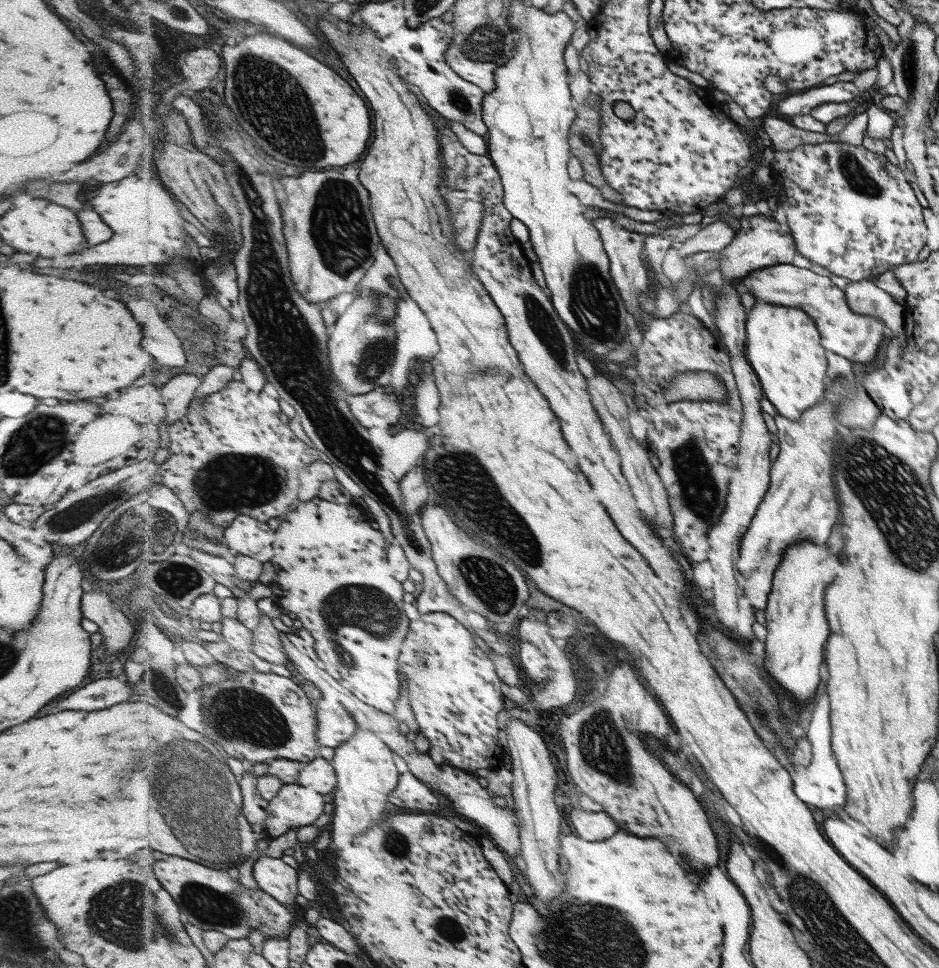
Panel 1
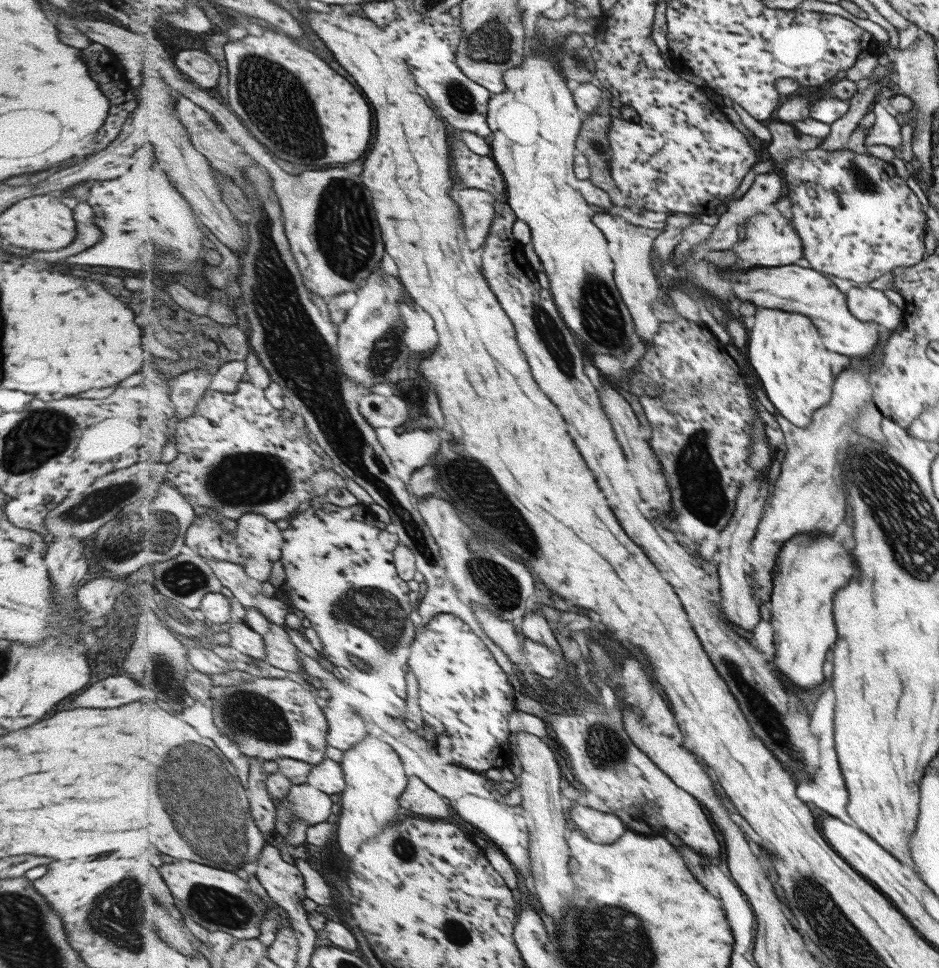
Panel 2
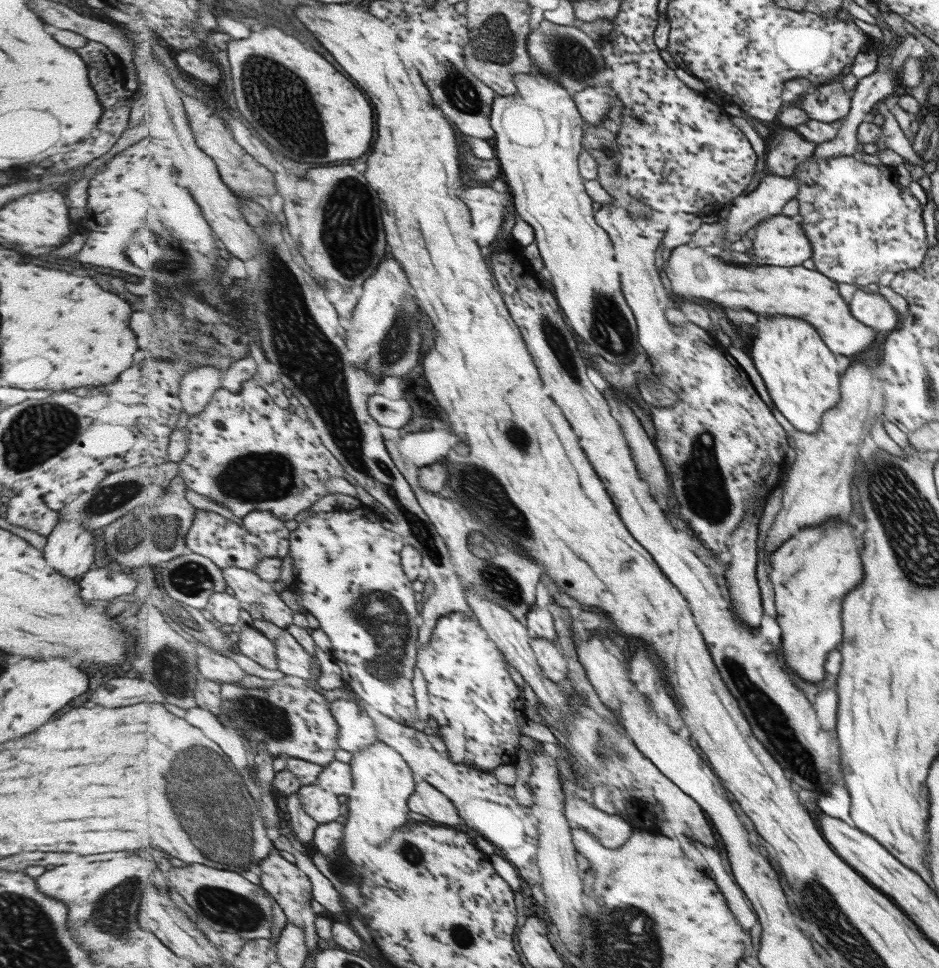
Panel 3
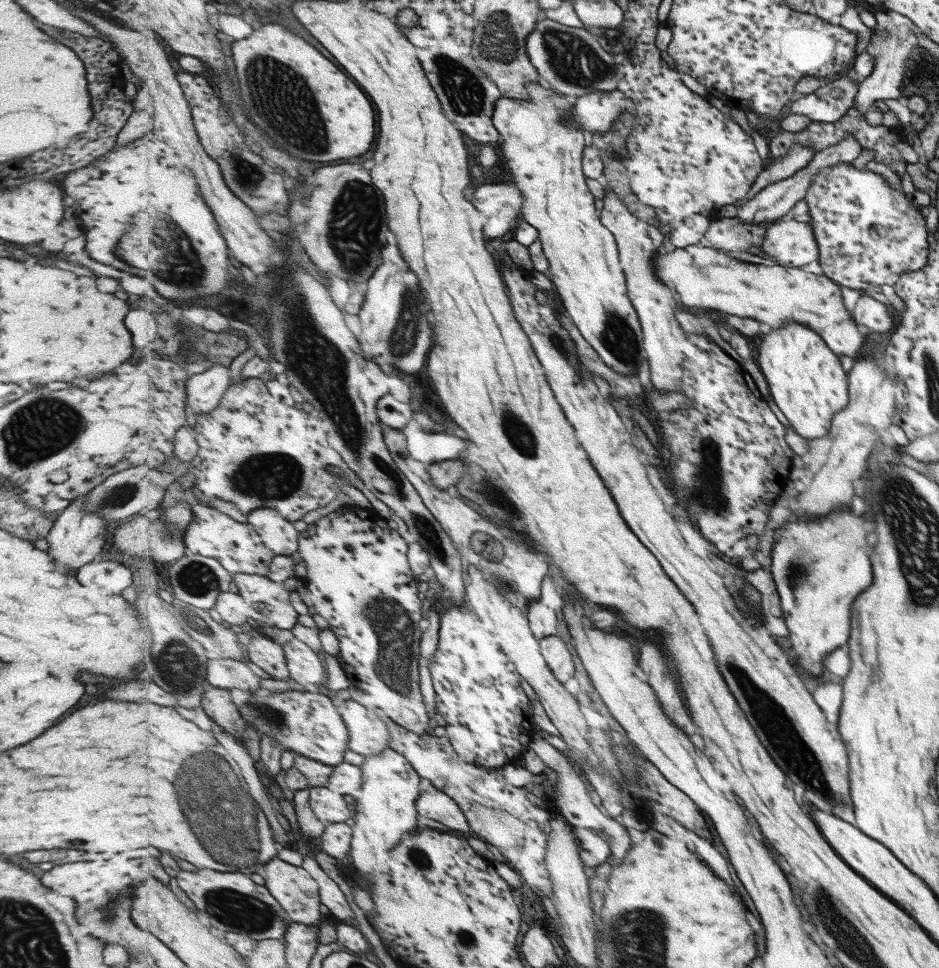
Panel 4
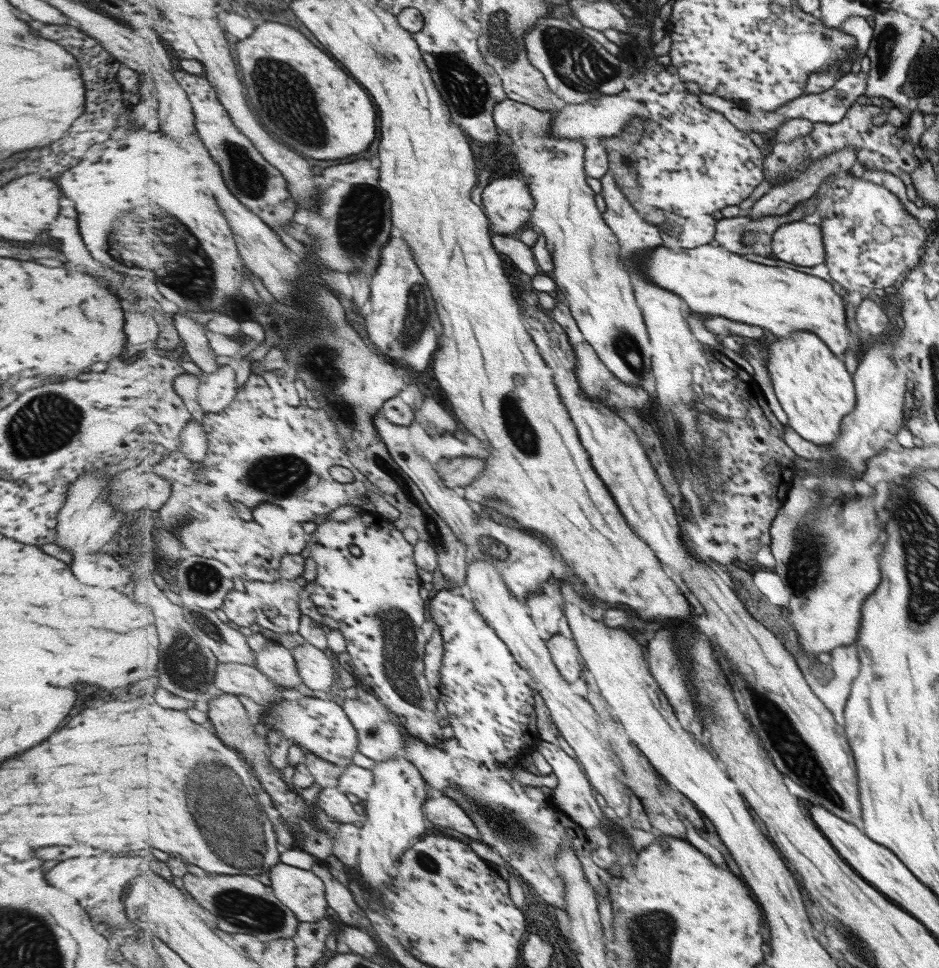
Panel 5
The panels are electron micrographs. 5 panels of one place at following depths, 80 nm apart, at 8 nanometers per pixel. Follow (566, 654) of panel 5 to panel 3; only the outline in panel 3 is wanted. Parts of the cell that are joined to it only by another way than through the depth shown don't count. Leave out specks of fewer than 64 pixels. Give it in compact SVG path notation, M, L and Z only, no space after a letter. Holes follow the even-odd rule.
M534 639L531 645L539 664L551 680L561 682L569 676L569 664L559 641Z

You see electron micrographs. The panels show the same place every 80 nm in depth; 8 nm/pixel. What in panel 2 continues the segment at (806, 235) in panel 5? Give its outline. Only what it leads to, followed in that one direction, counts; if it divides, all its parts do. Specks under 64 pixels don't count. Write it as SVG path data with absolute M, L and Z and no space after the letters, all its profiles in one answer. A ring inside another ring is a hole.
M759 214L750 218L745 226L745 240L739 242L734 252L740 258L739 266L731 269L735 272L743 272L745 269L755 267L777 267L781 265L795 264L804 257L803 239L798 235L792 220L783 216L773 217L767 214Z

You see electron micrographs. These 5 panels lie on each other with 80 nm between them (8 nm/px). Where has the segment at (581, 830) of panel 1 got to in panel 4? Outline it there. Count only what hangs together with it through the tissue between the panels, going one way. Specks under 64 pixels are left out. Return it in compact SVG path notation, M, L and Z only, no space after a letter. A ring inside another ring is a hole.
M534 735L531 738L530 748L535 755L542 761L542 763L549 769L555 772L555 788L553 788L554 798L556 798L559 811L566 818L569 824L573 827L586 828L596 830L602 836L609 836L607 850L611 852L611 855L606 859L601 866L596 866L597 872L593 878L589 878L589 886L591 886L591 903L593 904L593 910L595 910L595 916L603 914L603 908L605 908L605 896L603 896L603 888L606 887L607 879L612 875L614 865L621 864L623 858L627 856L627 852L631 850L631 838L629 838L629 832L627 827L619 822L616 822L613 817L607 817L591 800L589 796L589 790L585 780L581 778L581 774L577 772L575 768L575 762L569 758L569 754L561 752L553 744L549 744L547 740L543 739L539 735Z

